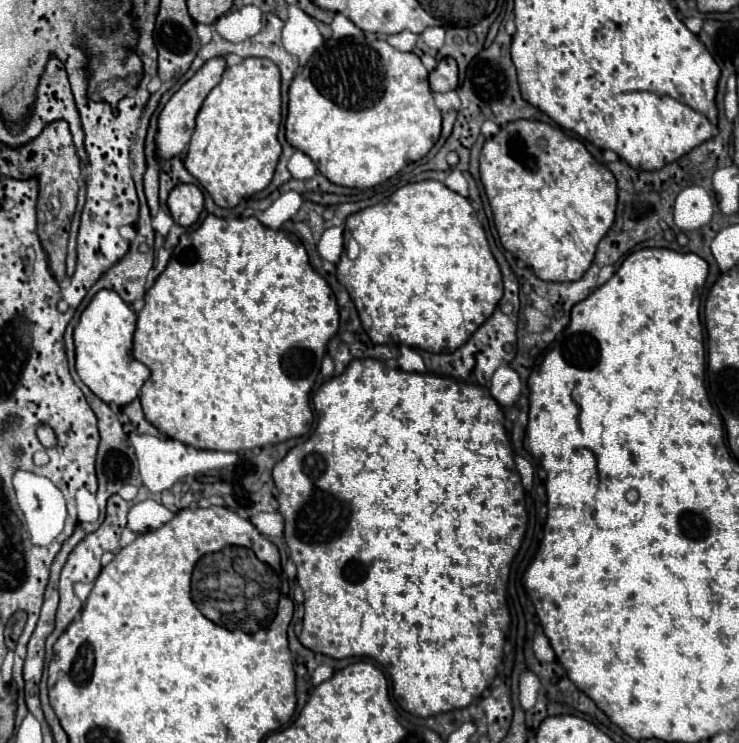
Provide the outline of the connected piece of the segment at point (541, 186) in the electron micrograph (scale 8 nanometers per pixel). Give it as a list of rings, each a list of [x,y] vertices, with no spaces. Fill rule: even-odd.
[[[535,120],[509,122],[497,136],[489,138],[481,150],[481,182],[493,210],[493,222],[505,250],[523,260],[541,280],[571,282],[579,280],[591,266],[599,240],[607,234],[615,220],[617,182],[615,176],[587,152],[583,142],[561,128],[553,128]],[[537,138],[545,138],[549,146],[541,150]]]

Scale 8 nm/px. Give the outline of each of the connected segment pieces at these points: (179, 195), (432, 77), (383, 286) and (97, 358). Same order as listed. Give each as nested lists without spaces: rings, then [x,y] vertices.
[[[179,184],[169,192],[169,212],[179,226],[193,226],[203,210],[203,194],[195,184]]]
[[[453,58],[439,60],[437,68],[429,72],[429,84],[433,92],[449,92],[457,88],[457,62]]]
[[[437,180],[405,184],[387,202],[351,214],[345,222],[344,239],[344,252],[337,262],[337,280],[343,280],[363,328],[375,344],[395,343],[427,352],[453,352],[493,314],[503,296],[501,272],[473,206]]]
[[[99,290],[81,312],[79,324],[73,330],[75,370],[83,384],[107,404],[115,402],[117,406],[125,406],[135,400],[143,382],[151,374],[141,362],[131,356],[135,322],[137,314],[129,308],[127,302],[121,300],[115,290]]]

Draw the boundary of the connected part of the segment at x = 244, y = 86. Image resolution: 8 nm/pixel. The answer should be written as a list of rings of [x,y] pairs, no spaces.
[[[245,58],[241,64],[223,72],[221,82],[207,94],[195,120],[195,132],[185,156],[187,172],[201,182],[211,194],[213,202],[221,208],[235,208],[245,196],[261,192],[273,178],[275,166],[281,156],[281,144],[277,140],[281,122],[281,76],[275,62],[269,58]]]

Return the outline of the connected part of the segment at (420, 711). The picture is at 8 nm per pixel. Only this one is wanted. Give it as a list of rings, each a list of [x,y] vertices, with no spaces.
[[[363,358],[357,362],[351,362],[343,374],[327,380],[315,394],[313,394],[313,406],[317,412],[317,428],[313,432],[313,436],[301,444],[295,446],[287,452],[287,456],[283,460],[279,460],[273,466],[273,482],[277,486],[277,502],[279,502],[279,514],[285,520],[285,542],[289,546],[289,556],[297,566],[297,582],[305,592],[305,616],[303,616],[303,632],[299,634],[299,640],[303,646],[307,646],[313,652],[331,656],[331,658],[351,658],[351,656],[367,656],[371,660],[375,660],[391,678],[393,684],[393,698],[395,702],[409,714],[413,716],[433,716],[433,714],[441,714],[441,712],[449,712],[449,710],[457,710],[457,708],[465,708],[469,706],[475,698],[481,696],[481,692],[493,682],[497,668],[501,664],[503,658],[503,644],[506,641],[507,628],[509,628],[509,608],[507,608],[507,578],[509,578],[509,568],[511,562],[521,546],[521,540],[525,536],[525,528],[527,528],[527,512],[525,512],[525,492],[521,486],[521,478],[519,472],[515,468],[514,453],[509,442],[508,431],[505,430],[503,422],[503,410],[497,406],[497,402],[493,400],[493,396],[489,394],[487,388],[481,386],[471,386],[465,382],[457,382],[453,378],[443,378],[443,376],[435,376],[432,373],[403,372],[403,370],[393,370],[393,368],[385,368],[379,360],[373,358]]]

